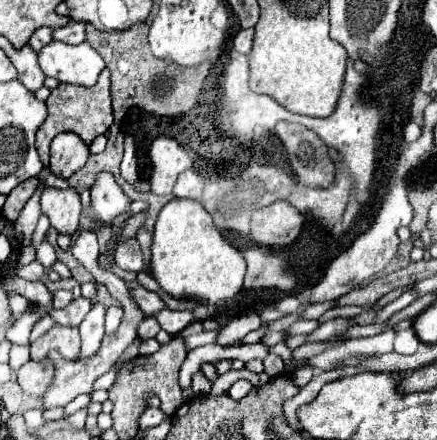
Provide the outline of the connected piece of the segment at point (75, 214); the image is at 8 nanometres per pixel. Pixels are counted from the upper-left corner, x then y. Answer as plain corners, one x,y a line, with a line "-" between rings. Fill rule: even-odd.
46,186
42,192
42,212
60,234
74,234
80,228
80,196
76,190

